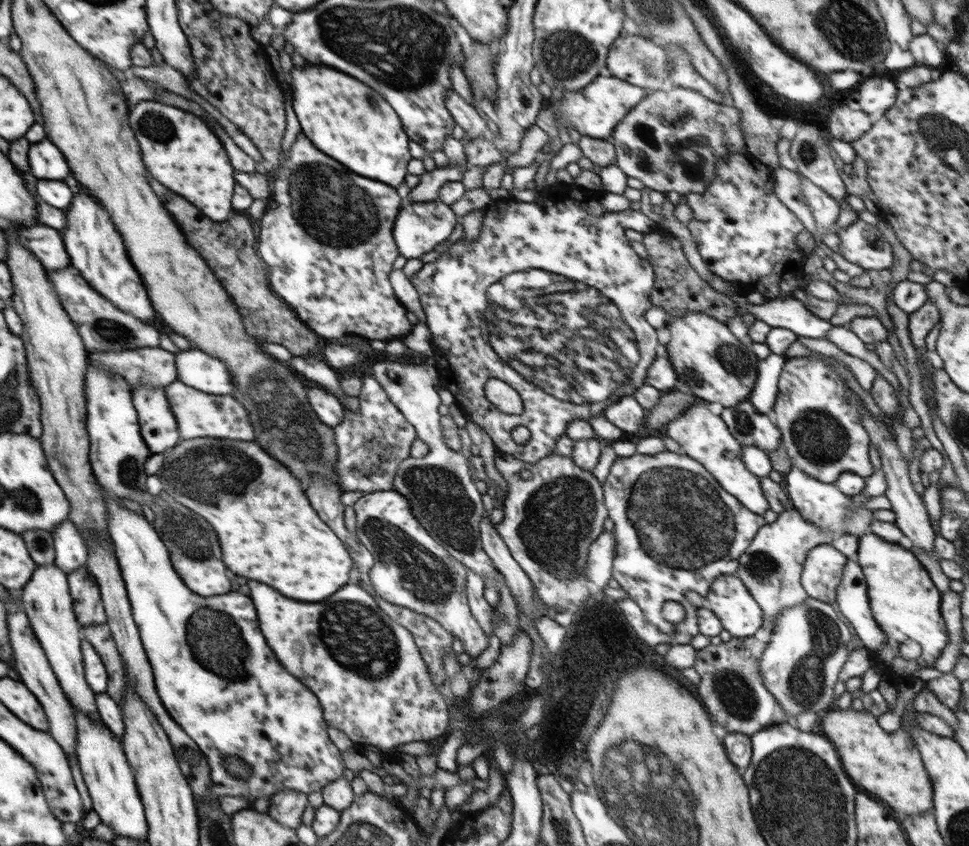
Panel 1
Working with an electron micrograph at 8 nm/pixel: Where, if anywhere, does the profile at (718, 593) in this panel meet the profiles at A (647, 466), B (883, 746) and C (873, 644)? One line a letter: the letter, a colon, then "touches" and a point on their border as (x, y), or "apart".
A: touches (715, 579)
B: apart
C: apart

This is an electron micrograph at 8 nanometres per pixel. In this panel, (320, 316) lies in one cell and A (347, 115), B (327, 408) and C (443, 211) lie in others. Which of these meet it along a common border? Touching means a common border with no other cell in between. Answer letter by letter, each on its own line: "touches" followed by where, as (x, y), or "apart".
A: touches (343, 164)
B: apart
C: touches (392, 233)

